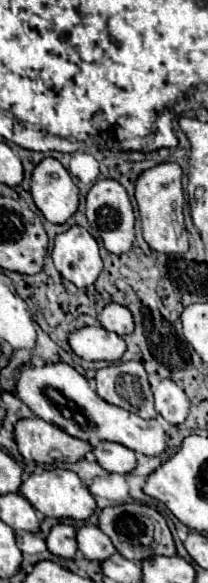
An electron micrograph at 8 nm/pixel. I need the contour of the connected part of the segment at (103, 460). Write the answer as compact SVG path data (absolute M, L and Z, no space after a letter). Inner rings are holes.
M102 442L94 448L94 456L98 464L106 472L114 474L130 474L136 468L136 456L132 450L116 444L116 442Z

